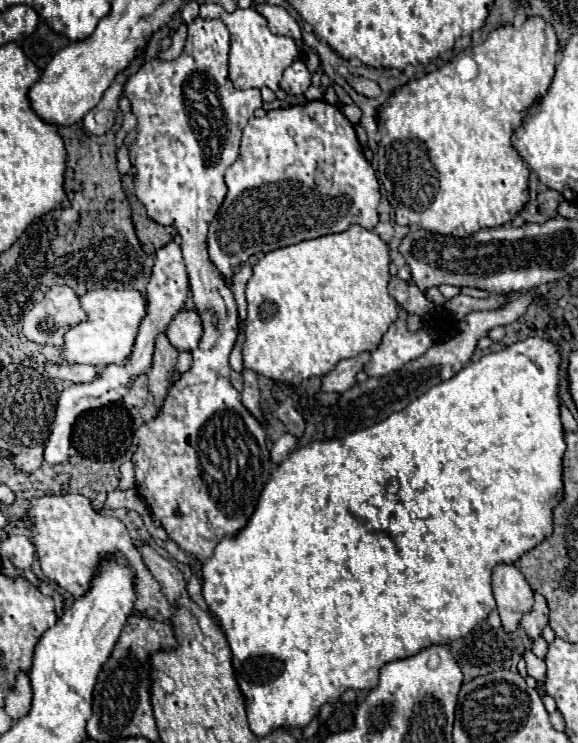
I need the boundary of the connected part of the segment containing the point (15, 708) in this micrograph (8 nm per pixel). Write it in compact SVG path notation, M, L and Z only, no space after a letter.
M20 671L16 677L16 685L6 693L6 705L4 711L18 721L20 717L24 717L30 711L32 705L32 687L28 681L28 673Z

